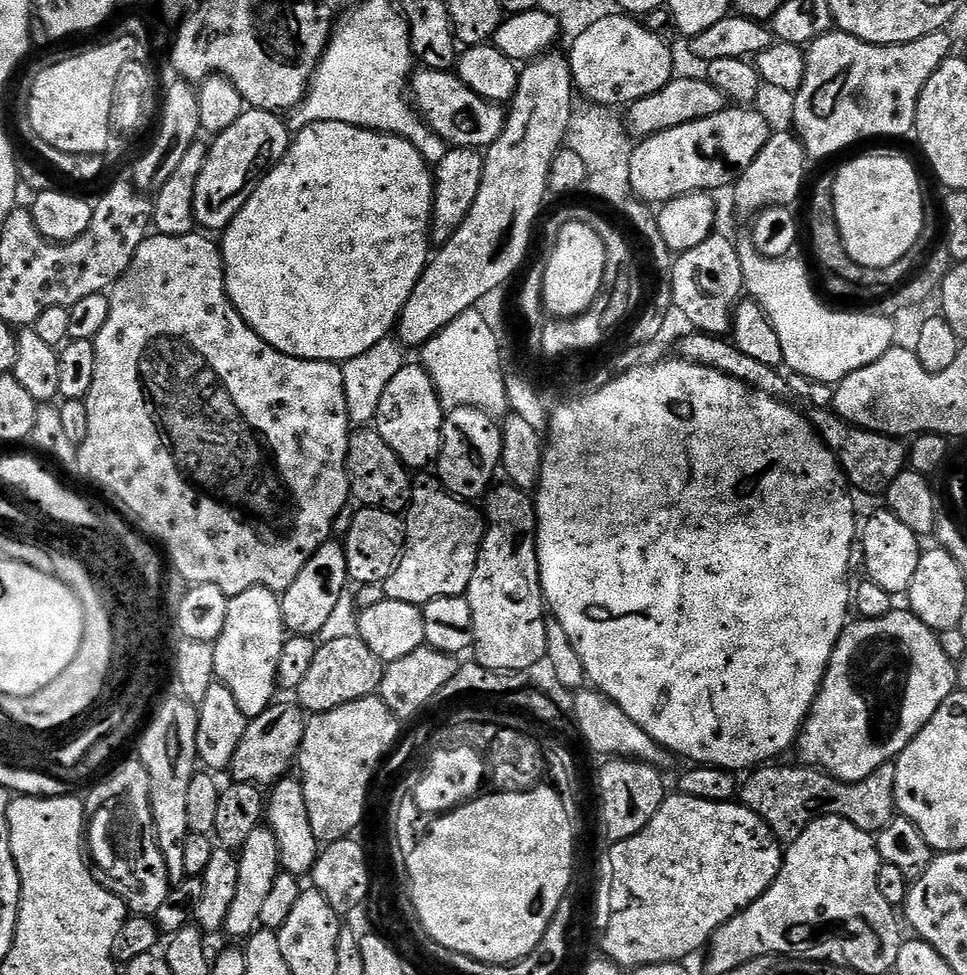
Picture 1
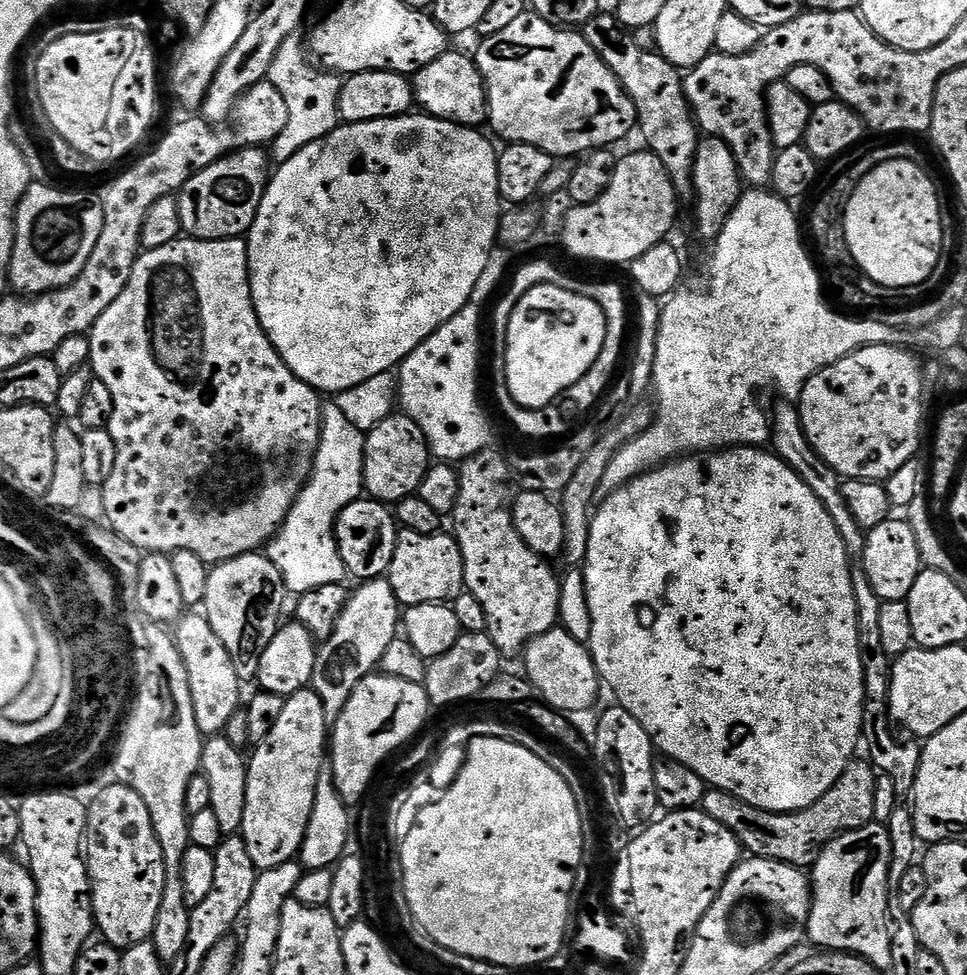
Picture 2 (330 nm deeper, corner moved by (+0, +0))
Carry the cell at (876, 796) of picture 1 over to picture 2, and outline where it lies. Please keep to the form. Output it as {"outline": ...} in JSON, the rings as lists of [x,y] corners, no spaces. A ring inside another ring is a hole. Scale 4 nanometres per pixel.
{"outline":[[[853,759],[848,769],[814,802],[814,806],[806,806],[806,810],[797,812],[767,812],[758,810],[738,798],[734,794],[723,792],[717,788],[708,788],[704,793],[702,810],[714,822],[722,822],[734,838],[738,838],[741,849],[745,853],[761,860],[777,860],[783,864],[792,864],[804,870],[816,863],[816,855],[825,844],[829,844],[836,836],[844,832],[858,830],[862,826],[873,823],[874,794],[876,793],[877,769],[867,759]]]}

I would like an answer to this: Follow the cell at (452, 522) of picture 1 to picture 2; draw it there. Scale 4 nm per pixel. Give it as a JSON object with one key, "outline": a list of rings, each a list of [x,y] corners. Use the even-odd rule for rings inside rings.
{"outline":[[[407,530],[397,535],[394,558],[386,573],[397,604],[404,608],[413,608],[419,604],[448,604],[465,591],[462,550],[455,535],[444,535],[443,531],[431,536]]]}

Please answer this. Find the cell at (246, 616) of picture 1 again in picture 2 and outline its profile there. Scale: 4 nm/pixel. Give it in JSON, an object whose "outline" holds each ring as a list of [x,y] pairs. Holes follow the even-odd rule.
{"outline":[[[246,552],[209,571],[202,612],[210,626],[214,626],[214,634],[222,638],[230,662],[234,662],[234,674],[238,674],[241,682],[255,681],[262,662],[262,650],[266,650],[281,623],[280,607],[284,604],[284,596],[286,589],[278,566],[260,552]]]}

